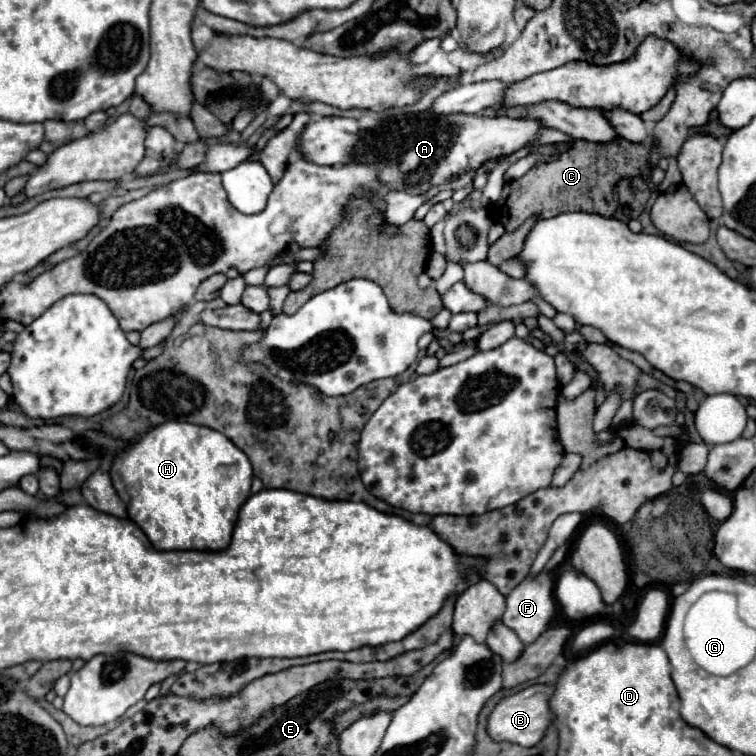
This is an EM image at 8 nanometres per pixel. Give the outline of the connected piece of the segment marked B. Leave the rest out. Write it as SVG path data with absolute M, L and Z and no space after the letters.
M533 684L521 692L515 692L511 696L501 698L489 714L489 722L487 722L489 738L495 742L507 740L507 742L515 742L521 746L535 746L543 738L547 726L553 720L553 714L549 710L549 696L551 694L553 694L553 686Z

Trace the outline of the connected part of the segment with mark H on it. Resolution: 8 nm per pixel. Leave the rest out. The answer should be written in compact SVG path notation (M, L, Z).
M165 422L145 432L137 442L127 444L111 464L113 484L129 508L129 518L139 524L157 550L213 550L229 546L233 526L243 502L251 496L251 462L225 434L189 424Z

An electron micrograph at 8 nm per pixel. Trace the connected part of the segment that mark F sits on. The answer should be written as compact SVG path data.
M543 570L537 576L525 576L525 580L521 580L521 584L517 584L507 594L507 606L501 620L505 626L515 630L515 634L521 638L523 644L535 642L557 616L557 602L553 596L553 586L555 586L555 572Z

